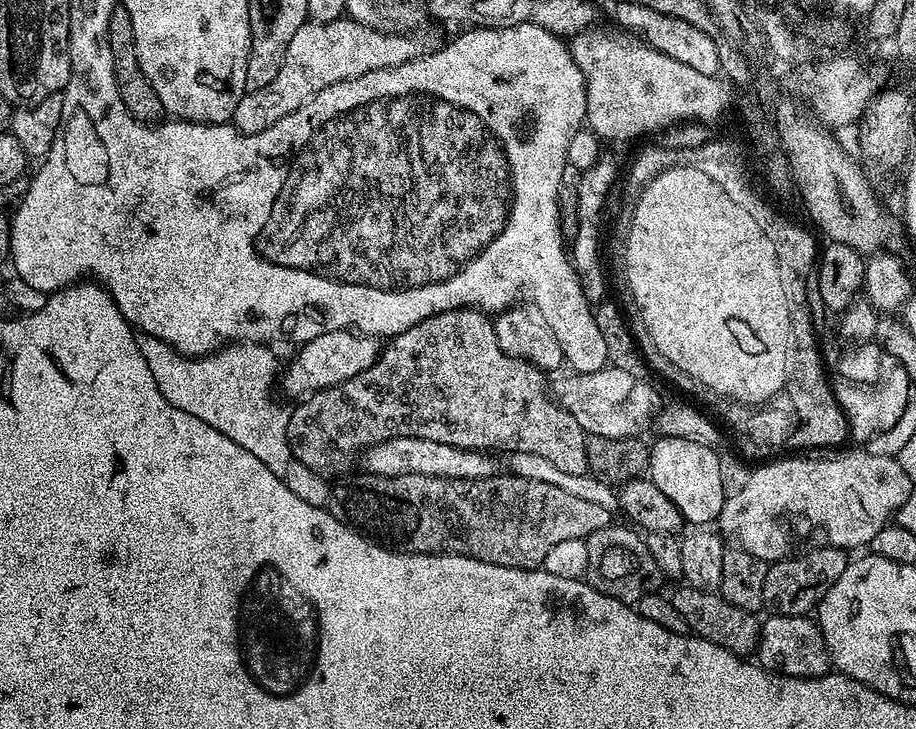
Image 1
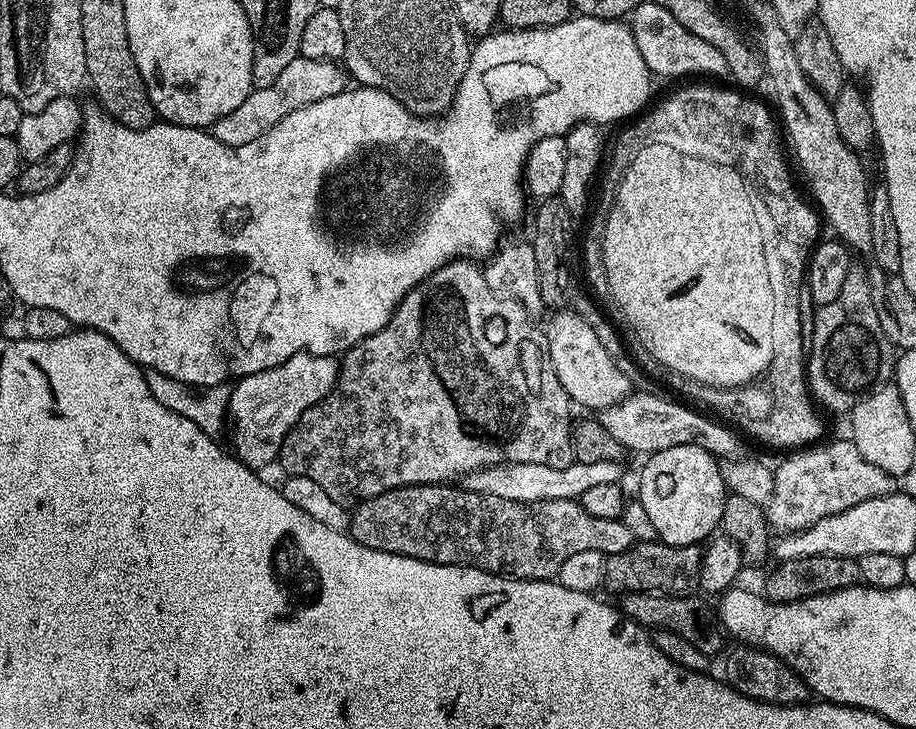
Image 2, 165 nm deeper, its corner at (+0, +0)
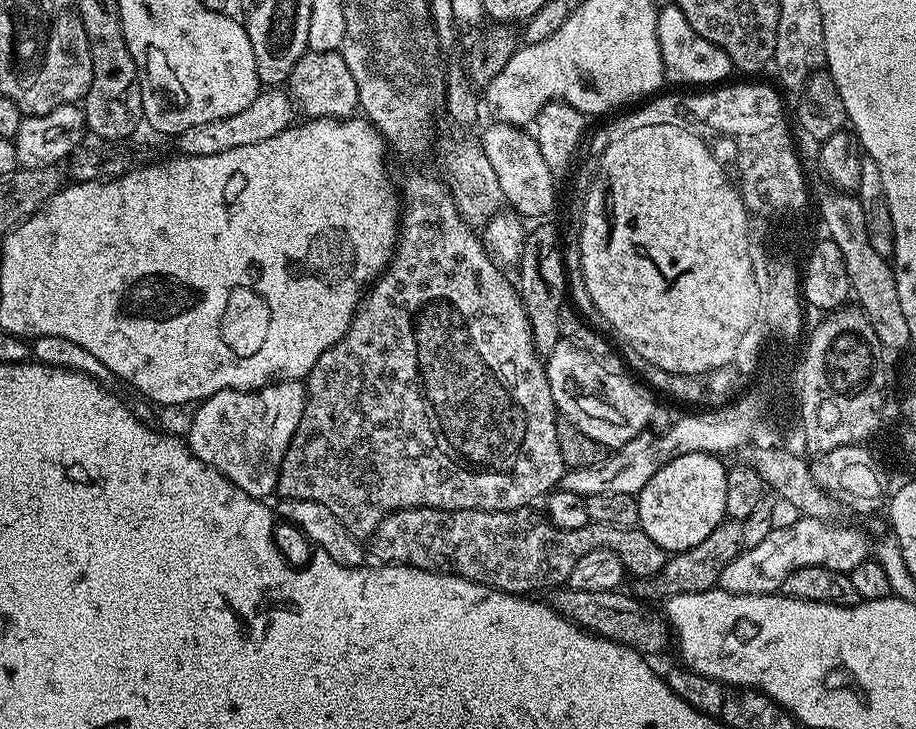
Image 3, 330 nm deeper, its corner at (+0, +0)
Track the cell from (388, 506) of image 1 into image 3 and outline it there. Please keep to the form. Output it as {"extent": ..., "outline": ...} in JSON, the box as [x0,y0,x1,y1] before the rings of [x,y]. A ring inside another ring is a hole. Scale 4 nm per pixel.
{"extent":[370,508,669,594],"outline":[[[403,508],[382,518],[370,538],[370,552],[385,564],[405,564],[418,570],[438,572],[441,576],[461,576],[513,594],[540,594],[536,592],[543,588],[555,590],[567,585],[570,570],[574,570],[578,558],[590,554],[590,550],[610,550],[618,554],[625,573],[632,578],[658,574],[668,561],[669,553],[638,526],[620,528],[616,524],[590,522],[578,530],[562,530],[539,511],[532,511],[536,510],[447,512],[437,508]]]}

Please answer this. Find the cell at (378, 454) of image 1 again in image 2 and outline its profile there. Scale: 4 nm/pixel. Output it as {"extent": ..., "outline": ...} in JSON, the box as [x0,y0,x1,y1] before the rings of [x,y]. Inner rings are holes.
{"extent":[462,462,620,502],"outline":[[[532,462],[521,464],[495,464],[489,468],[479,468],[463,477],[462,486],[467,492],[477,492],[483,496],[506,498],[510,502],[542,502],[543,500],[579,500],[590,486],[620,484],[620,464],[614,462],[573,463],[565,468],[558,466],[538,466]]]}

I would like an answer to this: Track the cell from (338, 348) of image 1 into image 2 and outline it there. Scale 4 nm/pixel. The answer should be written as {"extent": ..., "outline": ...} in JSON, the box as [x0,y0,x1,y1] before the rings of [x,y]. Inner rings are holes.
{"extent":[228,352,339,470],"outline":[[[299,352],[278,366],[239,377],[231,385],[228,396],[228,420],[233,432],[231,447],[235,456],[248,468],[264,470],[267,464],[275,465],[286,434],[310,406],[319,404],[330,394],[339,373],[337,357]]]}

